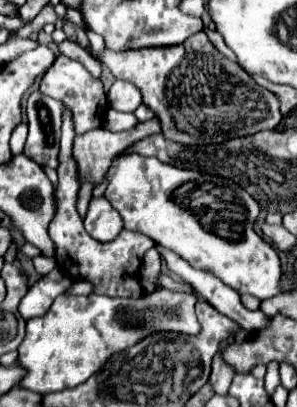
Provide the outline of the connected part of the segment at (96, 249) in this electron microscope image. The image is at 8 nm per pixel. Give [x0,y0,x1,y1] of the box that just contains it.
[49,108,155,296]

